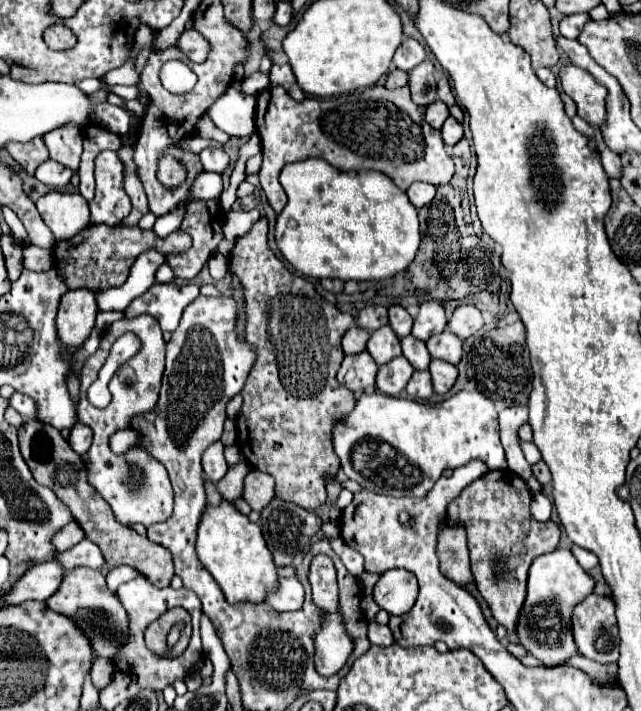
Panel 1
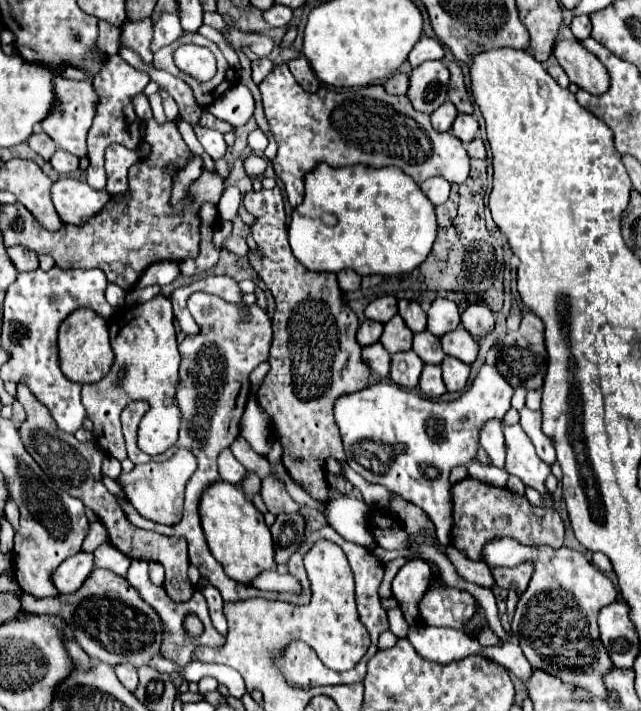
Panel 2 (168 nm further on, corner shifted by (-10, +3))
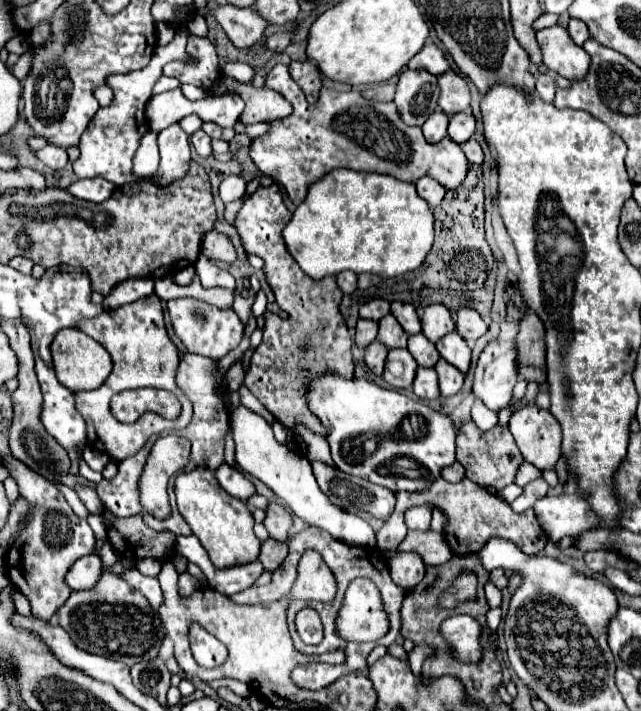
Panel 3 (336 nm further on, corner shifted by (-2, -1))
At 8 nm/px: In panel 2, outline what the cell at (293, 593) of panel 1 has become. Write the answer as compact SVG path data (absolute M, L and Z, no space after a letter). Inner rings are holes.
M264 570L250 584L254 588L272 590L272 592L298 592L300 590L300 584L296 582L296 578L292 578L290 574L284 574L282 576L276 570Z

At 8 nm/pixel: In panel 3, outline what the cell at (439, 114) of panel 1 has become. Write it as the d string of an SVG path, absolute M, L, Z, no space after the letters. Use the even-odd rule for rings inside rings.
M436 110L422 126L422 132L424 132L424 138L432 144L440 142L444 136L446 136L446 128L448 128L448 116L442 112L442 110Z

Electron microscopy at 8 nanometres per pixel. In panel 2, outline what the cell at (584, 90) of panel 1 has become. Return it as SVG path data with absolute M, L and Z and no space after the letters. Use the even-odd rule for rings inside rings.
M558 40L554 56L568 74L570 82L588 90L590 94L604 94L608 90L608 72L604 64L588 52L578 40Z

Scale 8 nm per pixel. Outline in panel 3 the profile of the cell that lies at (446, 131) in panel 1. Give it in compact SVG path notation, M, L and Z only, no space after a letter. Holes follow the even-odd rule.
M464 112L454 114L454 116L450 118L448 136L450 136L454 142L464 144L466 140L472 138L472 134L474 134L474 124L476 124L476 120L474 120L472 114L464 114Z

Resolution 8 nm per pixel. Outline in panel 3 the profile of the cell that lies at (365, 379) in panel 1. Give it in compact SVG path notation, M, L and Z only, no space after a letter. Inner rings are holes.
M378 340L372 342L372 344L366 348L364 362L366 362L366 366L368 366L376 376L382 376L384 362L386 362L386 354L388 354L388 348L386 348L384 344L380 344Z

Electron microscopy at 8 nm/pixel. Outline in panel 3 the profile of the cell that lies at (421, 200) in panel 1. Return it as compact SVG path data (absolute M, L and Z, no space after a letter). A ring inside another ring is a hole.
M424 176L424 178L420 178L418 182L416 182L416 188L418 188L418 196L420 198L424 198L432 208L434 206L438 206L440 202L442 202L442 198L444 198L444 186L440 184L440 182L436 182L436 180L432 180L432 178L428 178L428 176Z

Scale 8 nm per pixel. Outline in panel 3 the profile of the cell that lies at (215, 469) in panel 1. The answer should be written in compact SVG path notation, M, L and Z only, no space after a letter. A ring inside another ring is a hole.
M222 464L218 470L216 470L216 480L220 482L220 486L234 498L238 500L248 500L252 494L254 494L254 486L252 482L236 468L228 466L228 464Z

